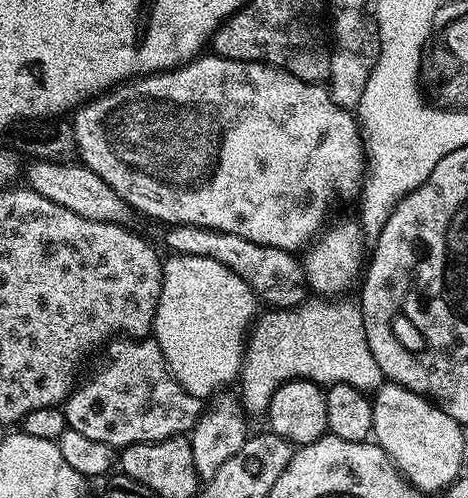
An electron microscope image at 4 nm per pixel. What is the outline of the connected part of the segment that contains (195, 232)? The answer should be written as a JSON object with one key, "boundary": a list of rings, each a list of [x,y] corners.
{"boundary":[[[173,225],[166,231],[167,243],[176,254],[184,257],[217,259],[217,263],[229,267],[229,271],[241,275],[241,279],[249,283],[249,287],[260,302],[268,301],[268,306],[289,309],[304,300],[303,261],[295,258],[298,256],[292,250],[265,247],[261,243],[241,239],[241,235],[229,235],[216,229],[202,229],[196,225]]]}

